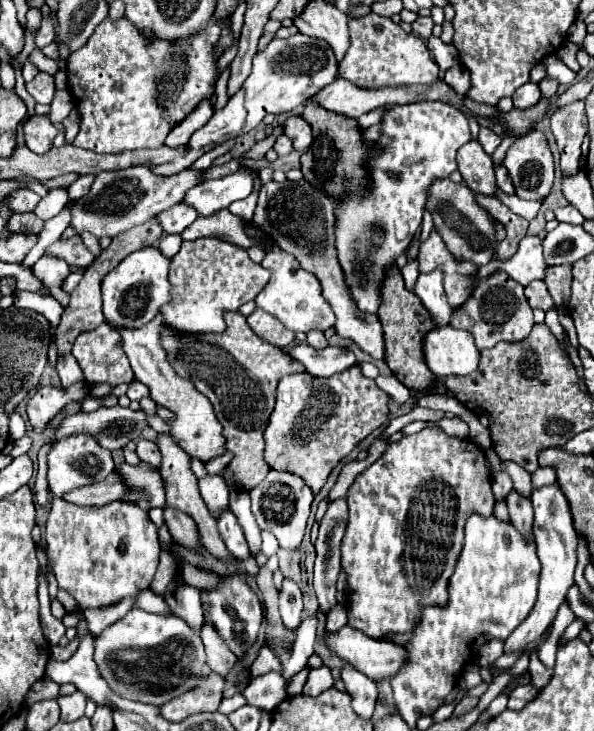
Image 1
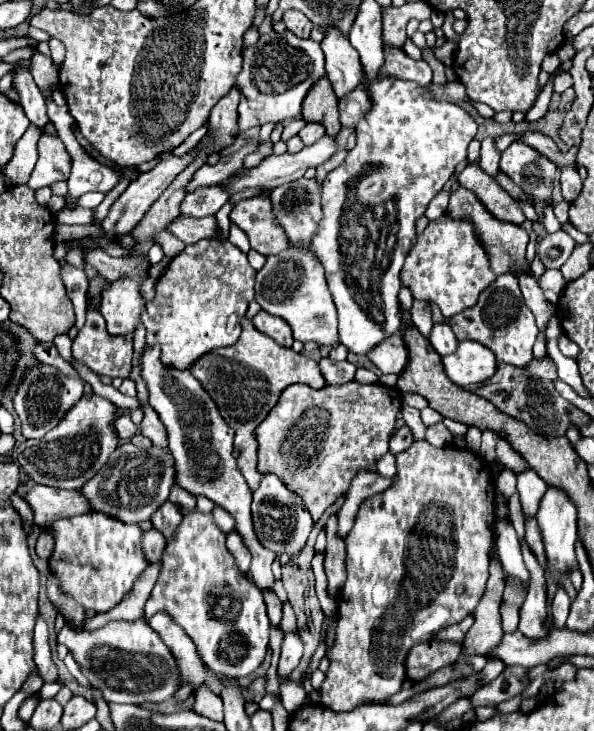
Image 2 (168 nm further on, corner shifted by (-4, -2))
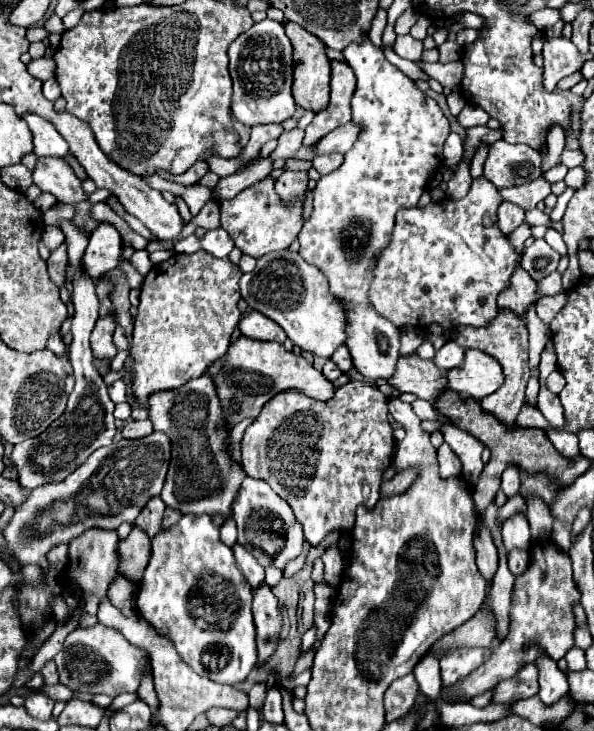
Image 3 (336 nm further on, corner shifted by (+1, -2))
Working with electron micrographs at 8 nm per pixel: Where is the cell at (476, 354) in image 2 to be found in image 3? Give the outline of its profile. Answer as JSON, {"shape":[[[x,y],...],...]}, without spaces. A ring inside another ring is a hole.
{"shape":[[[473,348],[465,352],[463,364],[459,368],[451,368],[447,372],[451,390],[477,400],[495,392],[501,386],[503,378],[505,376],[501,372],[499,362],[493,356]]]}

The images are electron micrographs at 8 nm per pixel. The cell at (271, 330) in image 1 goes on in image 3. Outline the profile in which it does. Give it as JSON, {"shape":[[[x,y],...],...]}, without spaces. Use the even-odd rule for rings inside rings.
{"shape":[[[255,310],[243,316],[243,320],[239,322],[239,330],[243,336],[255,338],[255,340],[275,340],[279,344],[283,344],[287,340],[287,336],[285,336],[283,328],[279,328],[279,324],[275,324],[273,320],[269,320],[267,316],[263,316]]]}

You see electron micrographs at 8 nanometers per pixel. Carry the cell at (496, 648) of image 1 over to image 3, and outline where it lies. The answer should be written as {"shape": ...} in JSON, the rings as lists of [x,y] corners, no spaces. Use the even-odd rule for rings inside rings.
{"shape":[[[545,650],[539,652],[535,666],[539,670],[539,698],[545,704],[555,704],[557,700],[561,700],[569,694],[565,674],[559,670],[557,662]]]}

